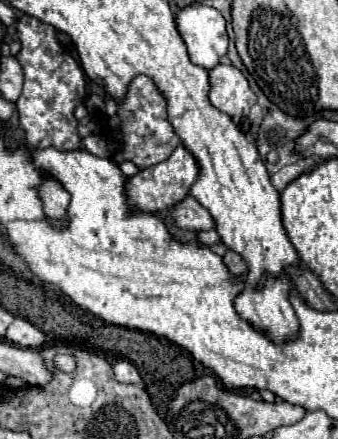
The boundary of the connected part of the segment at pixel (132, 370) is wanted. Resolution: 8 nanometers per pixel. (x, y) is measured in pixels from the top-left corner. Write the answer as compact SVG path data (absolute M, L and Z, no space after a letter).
M118 360L114 366L114 376L118 382L124 382L124 384L142 384L142 376L138 374L136 366L128 360Z

